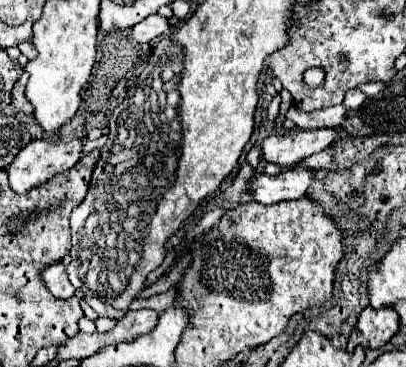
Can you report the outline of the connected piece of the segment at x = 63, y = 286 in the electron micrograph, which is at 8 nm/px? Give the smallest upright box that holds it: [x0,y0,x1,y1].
[41,261,75,299]

